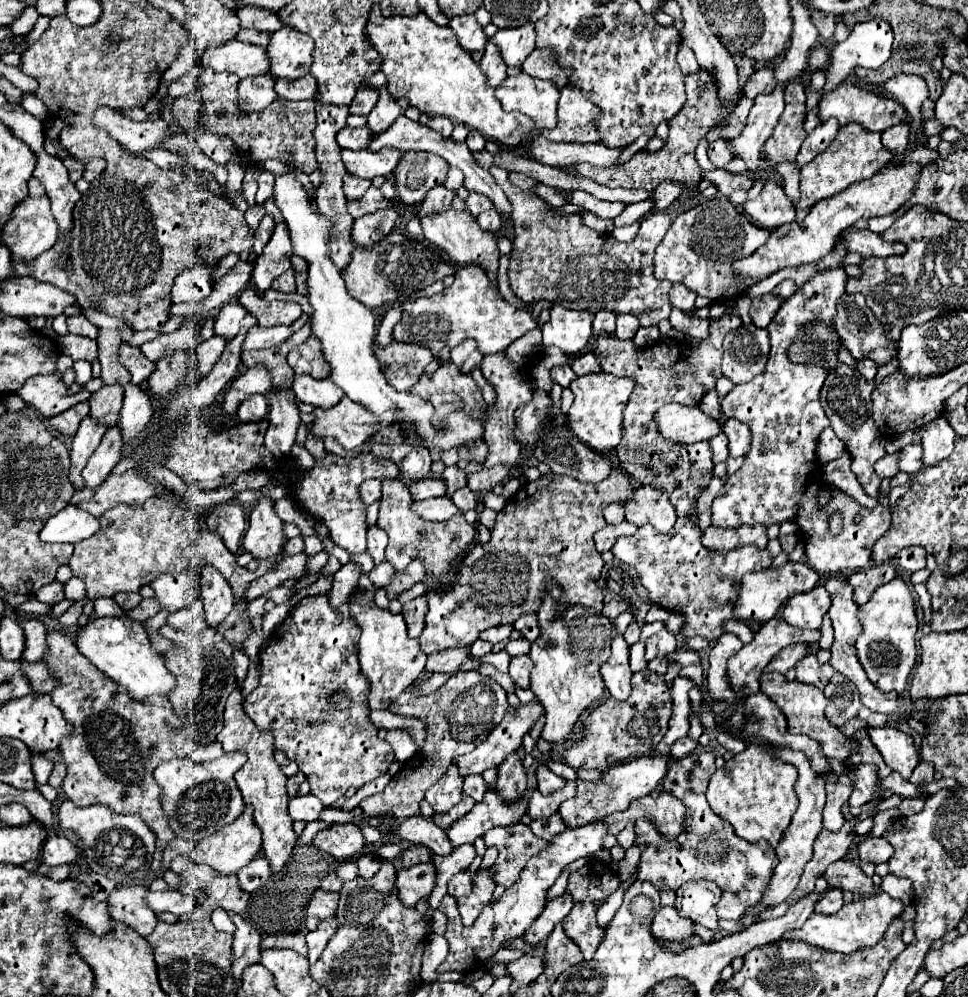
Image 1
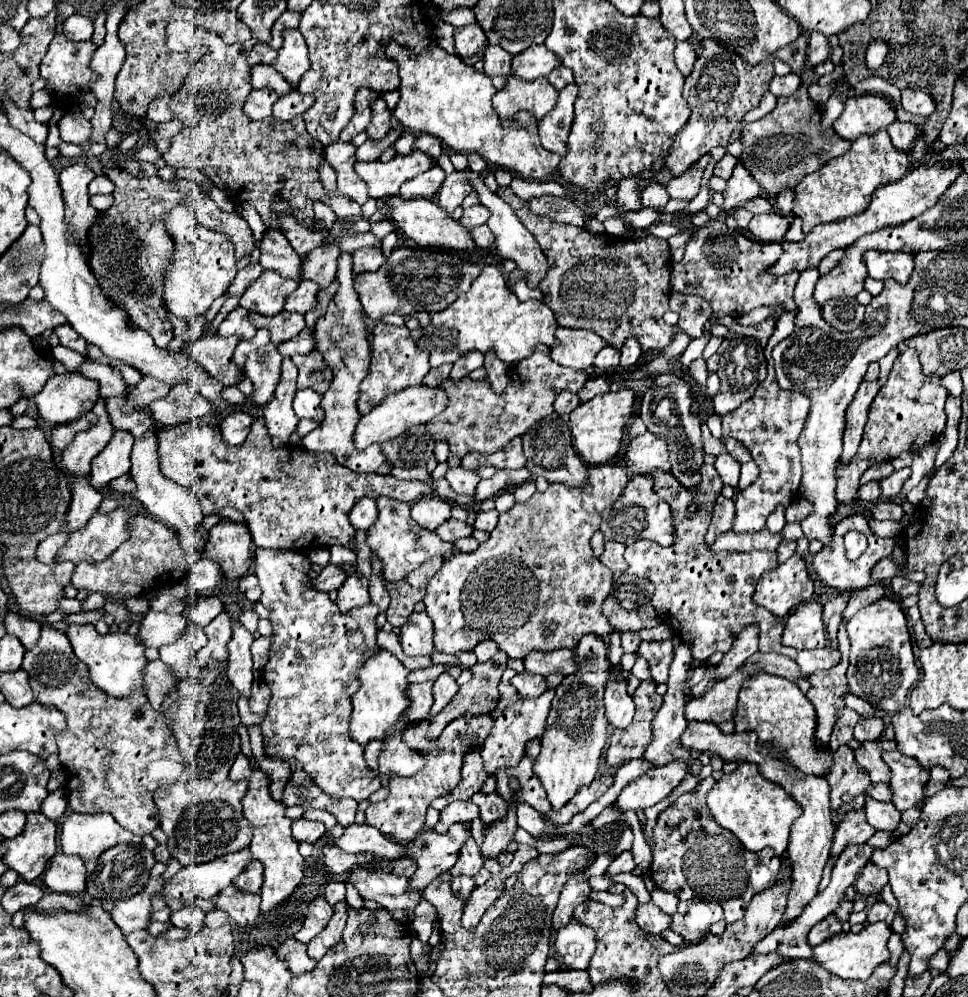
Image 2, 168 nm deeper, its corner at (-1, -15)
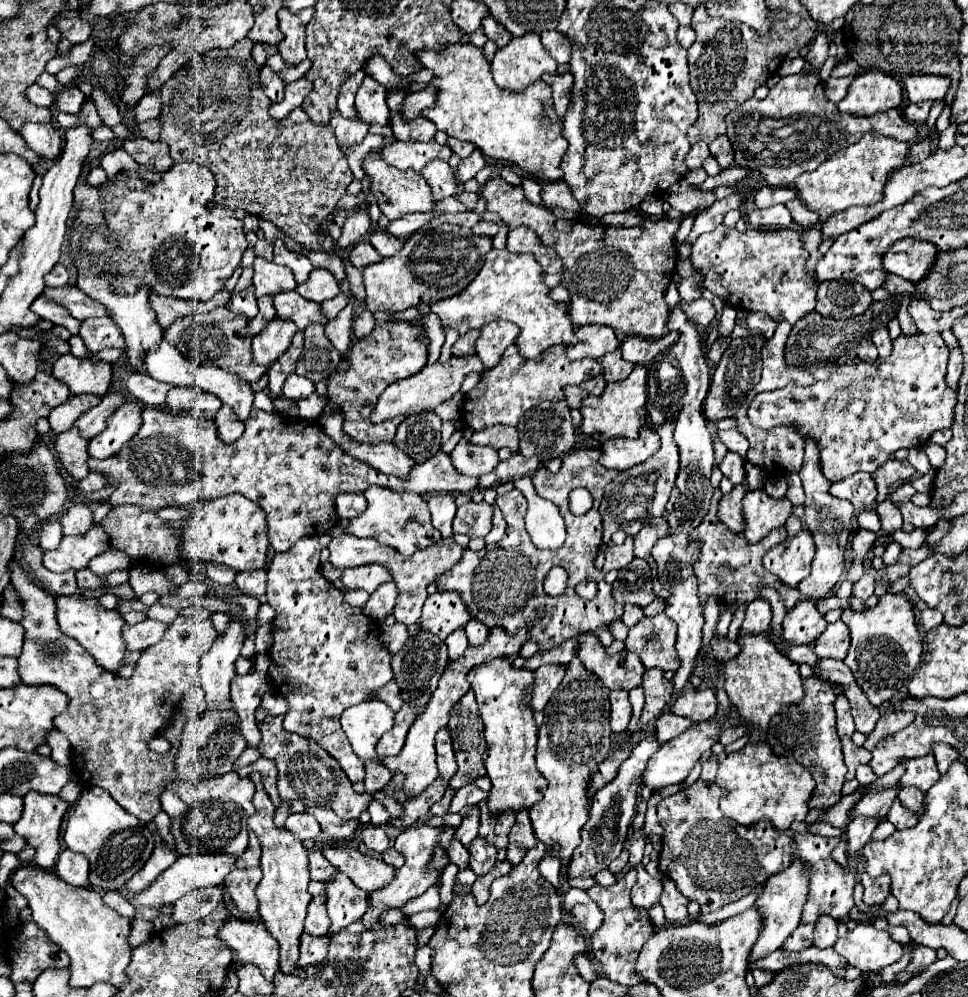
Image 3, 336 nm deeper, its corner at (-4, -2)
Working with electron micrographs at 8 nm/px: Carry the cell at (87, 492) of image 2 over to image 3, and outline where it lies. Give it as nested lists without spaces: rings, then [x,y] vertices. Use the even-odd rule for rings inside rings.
[[[85,503],[73,505],[61,517],[61,525],[63,525],[63,535],[85,535],[93,525],[93,517],[91,517],[89,507]]]

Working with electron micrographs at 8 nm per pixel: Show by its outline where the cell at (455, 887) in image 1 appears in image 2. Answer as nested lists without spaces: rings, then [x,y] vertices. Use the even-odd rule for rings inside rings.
[[[456,876],[456,878],[452,878],[450,884],[452,884],[452,892],[460,898],[470,898],[470,894],[476,886],[474,878],[470,878],[470,876]]]

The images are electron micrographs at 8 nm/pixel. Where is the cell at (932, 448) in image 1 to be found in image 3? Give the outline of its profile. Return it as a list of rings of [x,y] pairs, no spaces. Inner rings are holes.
[[[905,483],[905,485],[901,485],[899,489],[895,489],[895,491],[889,495],[889,499],[891,499],[891,503],[893,503],[895,507],[899,507],[899,505],[911,501],[913,495],[915,495],[915,489],[913,489],[909,483]]]

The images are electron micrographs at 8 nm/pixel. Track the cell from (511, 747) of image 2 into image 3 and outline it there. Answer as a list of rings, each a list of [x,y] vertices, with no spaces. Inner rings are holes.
[[[545,663],[535,671],[535,685],[529,691],[529,705],[533,707],[533,711],[543,711],[543,707],[563,681],[565,671],[567,665],[551,665],[551,663]]]

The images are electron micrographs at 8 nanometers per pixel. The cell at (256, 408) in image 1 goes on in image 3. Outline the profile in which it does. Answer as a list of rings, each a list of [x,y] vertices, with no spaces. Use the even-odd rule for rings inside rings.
[[[221,407],[215,415],[215,429],[217,429],[217,437],[223,441],[223,443],[233,443],[237,437],[243,435],[243,429],[245,425],[243,423],[237,423],[237,419],[233,419],[233,411],[231,407]]]

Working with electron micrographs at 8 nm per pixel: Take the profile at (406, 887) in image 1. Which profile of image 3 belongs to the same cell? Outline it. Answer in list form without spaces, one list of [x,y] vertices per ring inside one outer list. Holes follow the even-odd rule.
[[[329,847],[323,849],[323,855],[367,893],[377,891],[377,887],[385,887],[385,883],[393,879],[395,867],[383,863],[377,857],[363,855],[357,847]]]

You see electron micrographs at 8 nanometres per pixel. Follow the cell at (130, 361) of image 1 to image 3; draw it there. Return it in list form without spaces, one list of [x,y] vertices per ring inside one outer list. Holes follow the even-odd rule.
[[[89,317],[81,323],[81,331],[79,337],[83,339],[85,347],[91,353],[97,353],[105,347],[123,347],[125,349],[125,341],[121,335],[121,329],[117,327],[117,323],[109,317]]]

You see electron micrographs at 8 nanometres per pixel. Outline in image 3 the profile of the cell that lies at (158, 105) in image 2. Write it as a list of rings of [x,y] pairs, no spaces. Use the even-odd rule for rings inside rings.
[[[155,93],[145,95],[145,97],[137,103],[137,107],[135,107],[135,119],[137,119],[139,123],[159,117],[159,113],[161,113],[161,99],[159,99]]]

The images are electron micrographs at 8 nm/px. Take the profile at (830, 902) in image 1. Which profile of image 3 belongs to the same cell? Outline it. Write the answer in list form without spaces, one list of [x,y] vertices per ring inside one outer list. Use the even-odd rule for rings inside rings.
[[[823,915],[821,919],[817,919],[815,923],[815,933],[813,933],[813,945],[817,949],[825,949],[825,947],[833,947],[837,941],[837,921],[833,921],[831,917]]]

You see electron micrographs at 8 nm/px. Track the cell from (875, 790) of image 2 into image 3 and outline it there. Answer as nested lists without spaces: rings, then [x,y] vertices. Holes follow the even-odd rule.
[[[859,765],[857,771],[855,771],[855,779],[861,783],[861,785],[871,785],[877,781],[877,777],[871,773],[871,767],[869,765]]]

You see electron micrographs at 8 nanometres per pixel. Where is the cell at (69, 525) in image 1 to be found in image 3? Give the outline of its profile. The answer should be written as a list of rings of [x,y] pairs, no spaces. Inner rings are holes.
[[[47,521],[39,527],[37,531],[37,537],[35,537],[35,543],[43,549],[43,551],[49,551],[49,549],[55,549],[59,543],[61,543],[61,537],[63,537],[63,531],[61,531],[61,523],[59,521]]]

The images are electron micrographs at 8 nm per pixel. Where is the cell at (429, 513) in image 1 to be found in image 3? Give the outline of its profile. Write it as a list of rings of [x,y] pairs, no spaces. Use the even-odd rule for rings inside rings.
[[[469,501],[467,505],[457,509],[457,515],[453,519],[453,531],[465,533],[471,539],[485,537],[491,531],[491,517],[493,517],[493,505],[485,501],[481,503]]]

